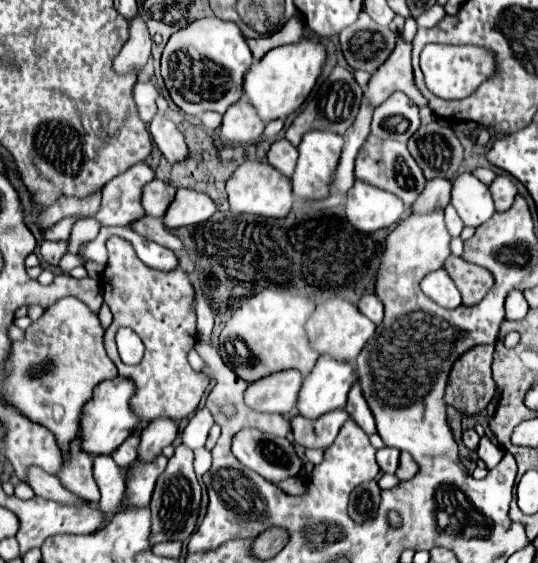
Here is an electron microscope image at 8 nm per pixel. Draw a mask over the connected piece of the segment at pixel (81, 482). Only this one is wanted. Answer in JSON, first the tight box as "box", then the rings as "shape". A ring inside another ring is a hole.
{"box":[58,438,98,502],"shape":[[[78,438],[70,444],[70,462],[62,466],[58,478],[74,494],[88,502],[98,502],[98,486],[92,478],[92,456],[82,452]]]}

